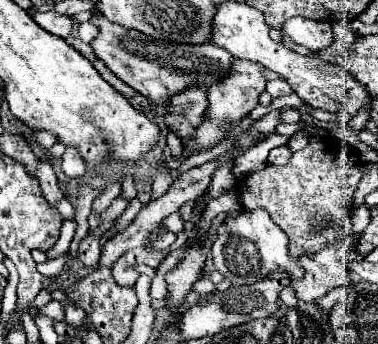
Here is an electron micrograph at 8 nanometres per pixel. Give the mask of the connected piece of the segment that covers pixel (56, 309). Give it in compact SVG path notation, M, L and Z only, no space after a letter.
M52 300L46 306L39 309L39 313L52 318L53 320L64 320L64 309L59 301Z

